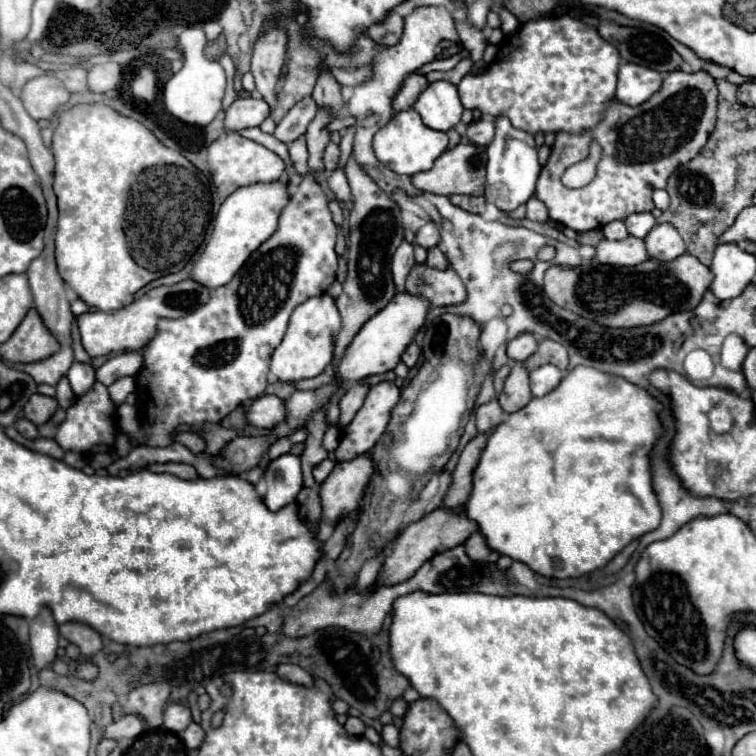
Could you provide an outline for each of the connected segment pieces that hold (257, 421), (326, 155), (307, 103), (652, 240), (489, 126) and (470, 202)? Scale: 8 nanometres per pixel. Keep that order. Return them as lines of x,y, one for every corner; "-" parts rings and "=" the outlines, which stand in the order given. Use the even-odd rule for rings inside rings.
259,396
245,410
245,422
255,428
273,428
283,420
283,400
277,396
=
329,142
323,152
323,164
327,170
333,170
333,168
337,168
337,162
339,162
339,146
=
305,96
301,102
297,102
287,114
285,118
277,124
277,130
275,130
275,138
279,138
281,142
289,144
293,140
297,140
299,136
305,134
309,122
313,120
317,112
317,104
311,96
=
657,224
647,236
645,236
647,252
651,258
657,258
661,262
675,260
685,252
685,242
679,236
677,228
673,224
=
489,116
467,124
463,130
463,138
467,138
475,146
489,146
489,142
493,140
493,134
495,134
495,126
=
451,196
451,202
473,214
483,214
485,204
487,204
483,196

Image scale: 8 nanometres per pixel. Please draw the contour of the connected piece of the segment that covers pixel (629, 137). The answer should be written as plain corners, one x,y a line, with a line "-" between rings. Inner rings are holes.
675,70
665,74
661,88
641,106
625,106
611,100
601,122
581,134
559,132
547,164
541,168
533,198
547,204
551,220
587,232
603,228
613,220
625,220
633,212
649,212
655,208
653,190
665,188
667,178
683,164
693,160
705,146
715,128
717,84
707,72
687,74
-
591,142
599,142
603,156
597,164
595,178
577,190
561,184
563,172
589,156

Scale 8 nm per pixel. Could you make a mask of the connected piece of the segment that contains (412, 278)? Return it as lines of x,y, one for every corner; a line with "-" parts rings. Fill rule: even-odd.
413,266
407,280
407,292
425,296
431,306
459,304
467,296
467,290
455,270
437,270
429,266

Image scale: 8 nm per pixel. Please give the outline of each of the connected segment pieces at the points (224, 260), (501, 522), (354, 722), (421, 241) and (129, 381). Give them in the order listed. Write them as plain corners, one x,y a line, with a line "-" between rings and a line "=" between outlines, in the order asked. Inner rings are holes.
281,182
273,184
251,184
235,190
219,208
217,218
213,222
211,238
203,250
203,254
197,258
191,278
209,288
215,290
219,286
225,286
235,272
245,264
245,260
263,244
277,228
279,212
289,204
287,186
=
577,366
547,396
533,398
527,404
527,408
521,408
519,412
509,414
509,418
503,424
499,424
489,436
489,442
483,450
483,456
473,472
473,490
467,500
467,512
471,512
471,516
475,516
475,520
479,520
479,532
487,538
489,548
497,550
499,554
511,556
513,560
525,562
531,570
535,570
543,576
573,578
573,576
583,576
583,574
589,574
593,570
605,566
631,540
655,530
659,526
663,514
661,514
661,506
659,506
659,500
653,490
649,454
655,448
655,444
659,442
659,438
663,436
659,412
661,412
661,402
655,396
651,396
647,390
625,380
623,376
605,374
595,368
587,368
587,366
=
349,716
347,722
345,722
345,730
347,730
349,734
353,734
353,736
361,736
361,734
365,732
365,724
363,724
359,718
=
427,222
427,224
423,224
419,230
417,230
417,234
415,234
415,244
419,244
419,246
423,246
423,248
433,248
433,246
437,246
437,242
439,242
439,230
437,230
437,226
433,224
433,222
=
131,376
119,378
115,384
109,386
109,394
111,394
111,400
113,400
115,408
121,406
121,404
127,400
127,396
129,396
131,392
135,392
135,380
133,380

